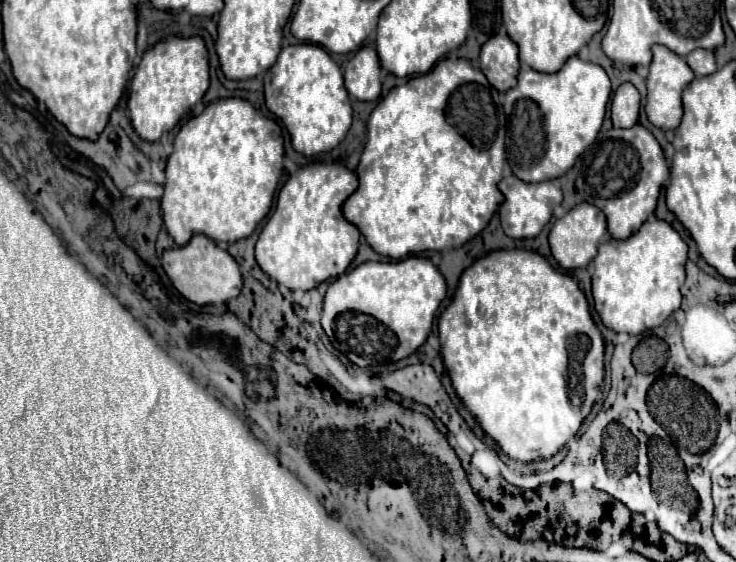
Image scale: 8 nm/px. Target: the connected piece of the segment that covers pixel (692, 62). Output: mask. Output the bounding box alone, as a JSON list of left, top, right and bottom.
[686,49,716,77]

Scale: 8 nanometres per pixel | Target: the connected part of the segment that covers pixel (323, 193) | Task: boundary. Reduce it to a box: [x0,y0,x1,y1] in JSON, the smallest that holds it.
[256,161,360,291]

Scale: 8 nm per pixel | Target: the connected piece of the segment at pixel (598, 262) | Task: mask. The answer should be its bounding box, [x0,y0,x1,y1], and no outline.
[592,217,688,335]

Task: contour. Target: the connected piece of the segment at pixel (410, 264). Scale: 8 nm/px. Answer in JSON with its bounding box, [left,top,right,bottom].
[320,257,446,365]

